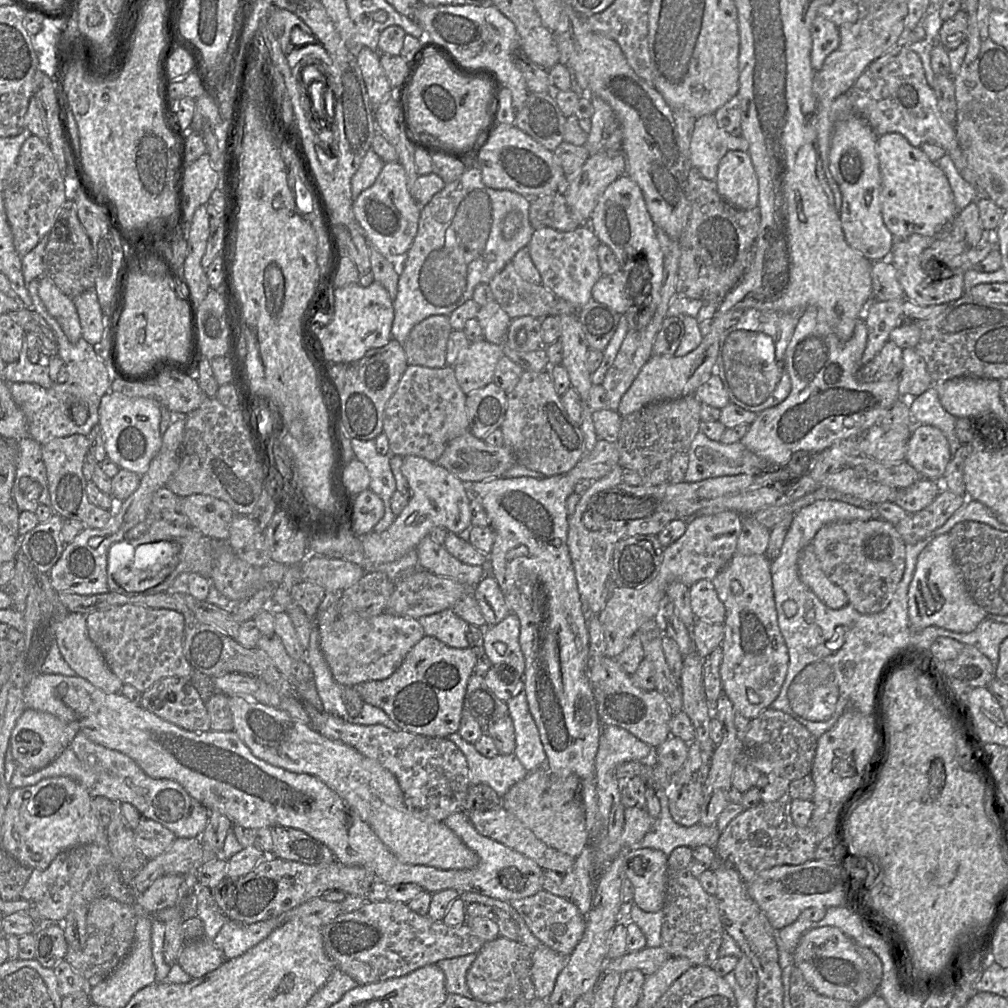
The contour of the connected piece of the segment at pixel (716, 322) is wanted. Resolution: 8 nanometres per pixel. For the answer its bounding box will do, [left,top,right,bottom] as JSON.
[617,308,747,416]

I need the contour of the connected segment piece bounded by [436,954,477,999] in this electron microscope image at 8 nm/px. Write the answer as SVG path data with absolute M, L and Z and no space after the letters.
M468 954L436 962L436 965L444 972L447 993L460 994L472 999L466 983L466 974L476 956L477 954Z

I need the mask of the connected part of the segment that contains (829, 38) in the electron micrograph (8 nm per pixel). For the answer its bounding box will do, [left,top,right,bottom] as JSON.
[811,15,840,71]

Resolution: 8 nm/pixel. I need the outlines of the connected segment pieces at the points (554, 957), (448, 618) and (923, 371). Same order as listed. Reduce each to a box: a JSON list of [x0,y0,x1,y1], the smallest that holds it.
[[531,943,567,999],[418,608,468,648],[899,348,933,399]]

